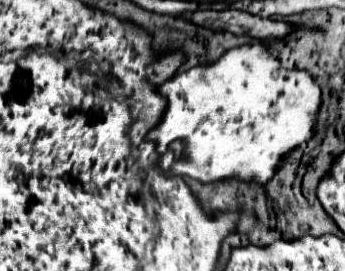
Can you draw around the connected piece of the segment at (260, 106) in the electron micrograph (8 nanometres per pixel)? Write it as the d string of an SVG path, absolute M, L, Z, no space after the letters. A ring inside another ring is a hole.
M258 43L230 49L214 65L196 67L172 77L160 87L160 93L168 97L168 111L158 125L156 135L152 131L152 139L162 155L158 165L164 173L188 175L202 183L238 177L242 181L256 181L264 185L274 175L280 157L312 135L314 117L318 115L320 105L320 89L316 81L304 71L288 71L280 67L278 59L270 57ZM176 139L184 141L184 153L188 153L188 159L180 163L172 161L172 153L168 149L168 145Z

